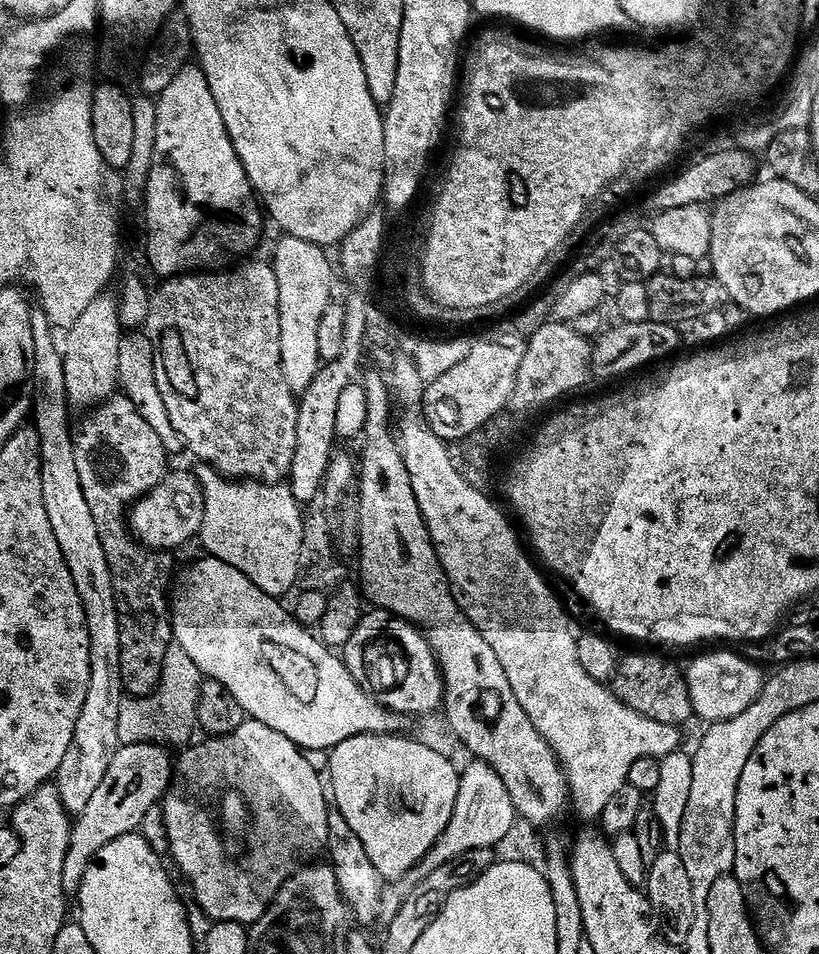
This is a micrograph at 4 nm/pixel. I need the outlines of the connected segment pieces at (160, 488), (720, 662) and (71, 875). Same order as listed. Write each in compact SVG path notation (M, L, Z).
M169 471L158 486L136 501L130 512L130 528L145 548L154 552L175 553L175 548L195 541L204 521L204 488L191 471Z
M712 652L709 656L698 657L686 668L692 711L697 717L701 716L707 722L719 722L738 718L742 710L754 706L758 694L764 689L766 672L759 663L749 660L732 652Z
M125 744L117 748L106 778L102 778L102 786L98 786L94 798L90 798L86 810L75 817L66 862L62 866L65 893L79 893L82 878L86 878L86 870L98 850L114 842L114 838L137 831L139 824L151 814L152 807L163 801L174 775L174 756L168 752L171 751L162 744Z

